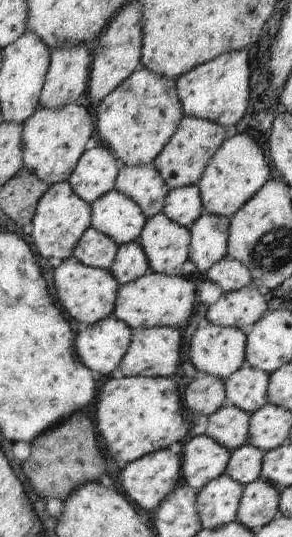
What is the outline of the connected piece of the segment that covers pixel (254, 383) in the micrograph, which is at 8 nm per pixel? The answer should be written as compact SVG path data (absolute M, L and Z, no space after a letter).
M247 365L238 368L223 380L228 403L253 414L268 402L269 377L270 374Z

